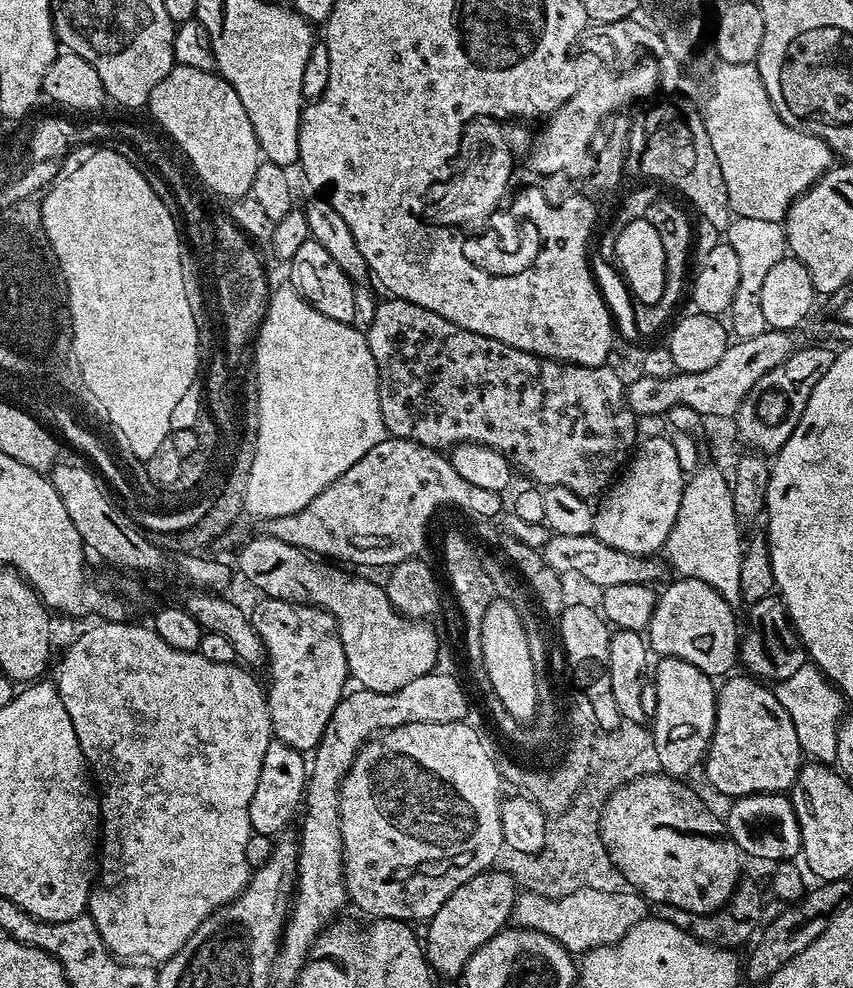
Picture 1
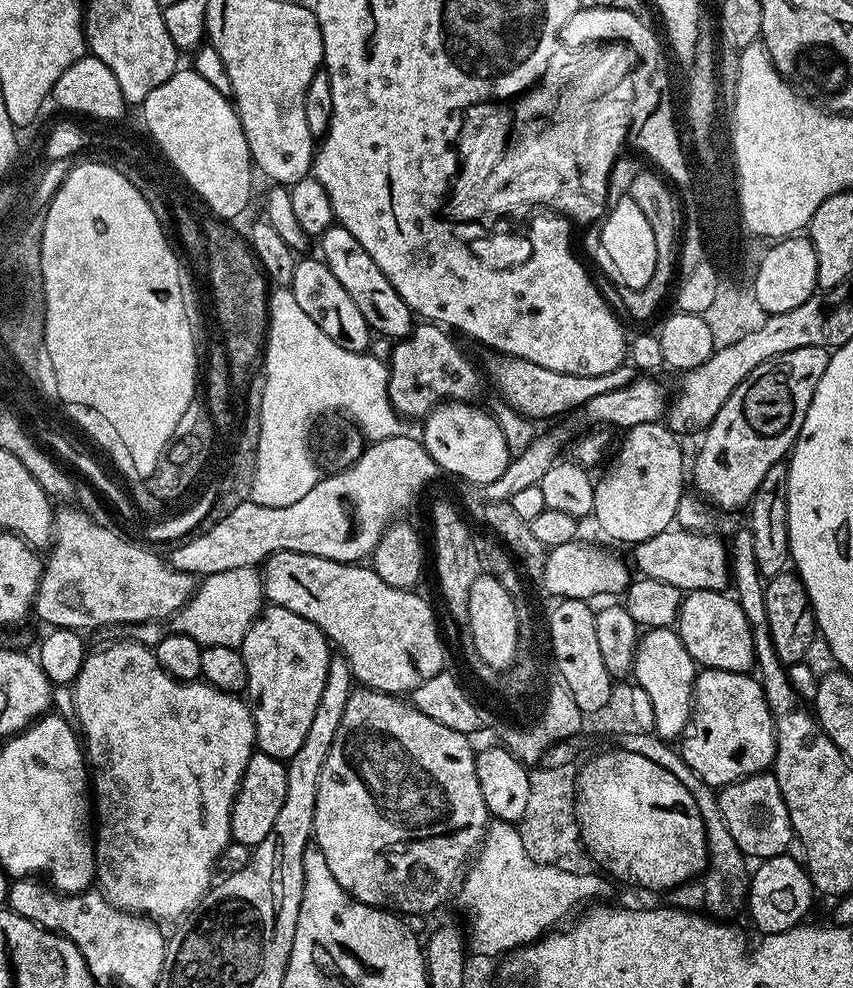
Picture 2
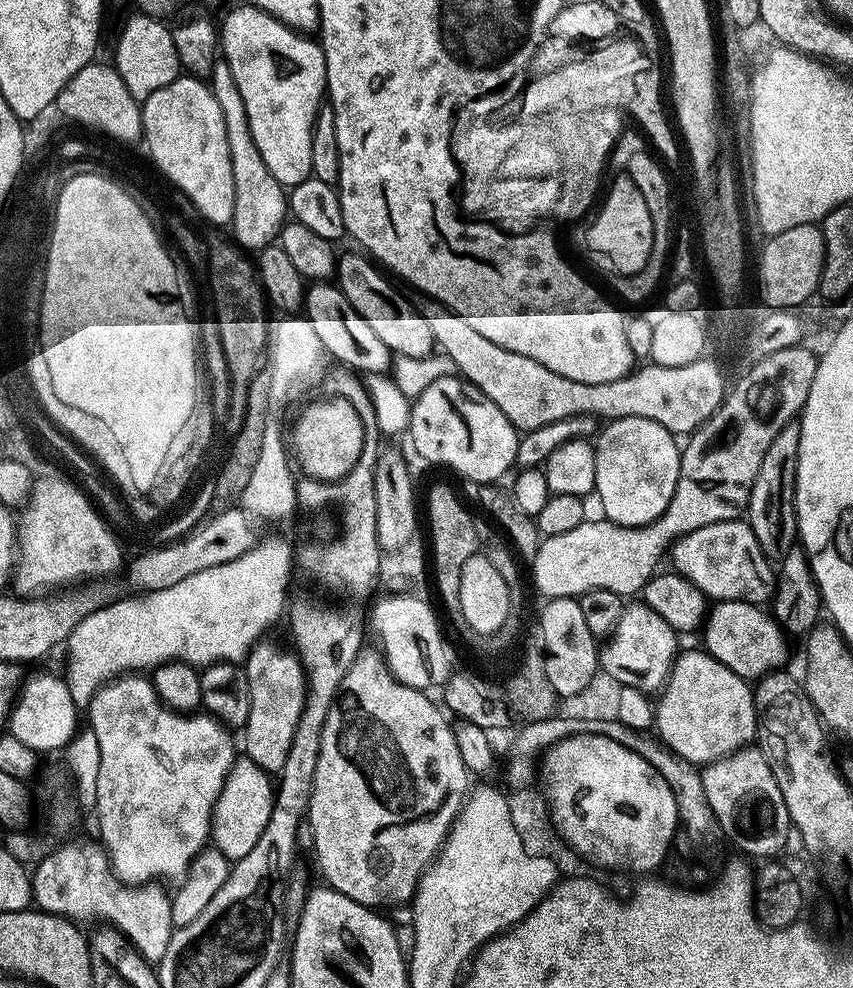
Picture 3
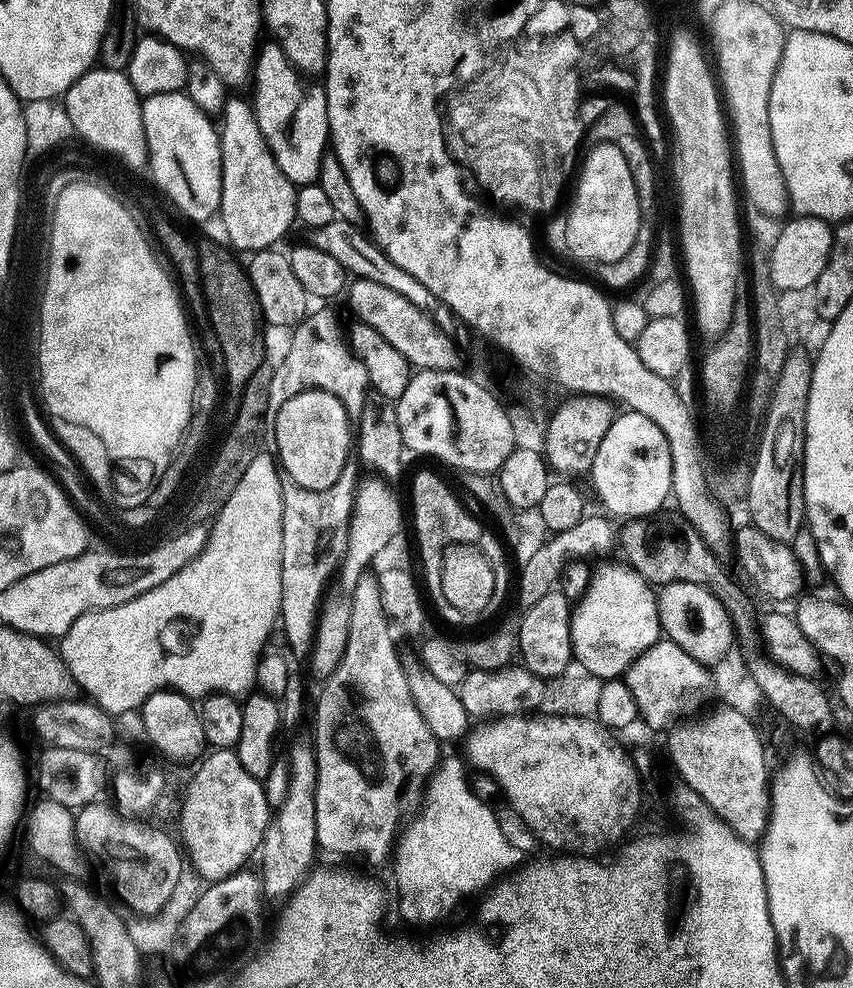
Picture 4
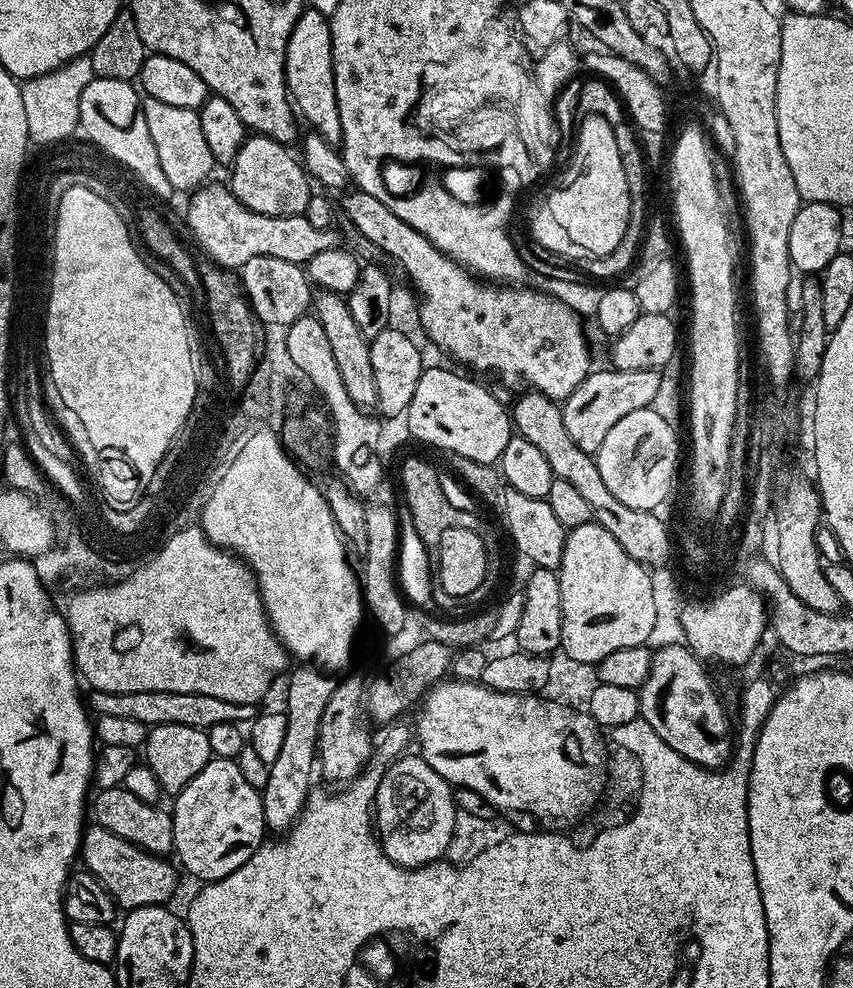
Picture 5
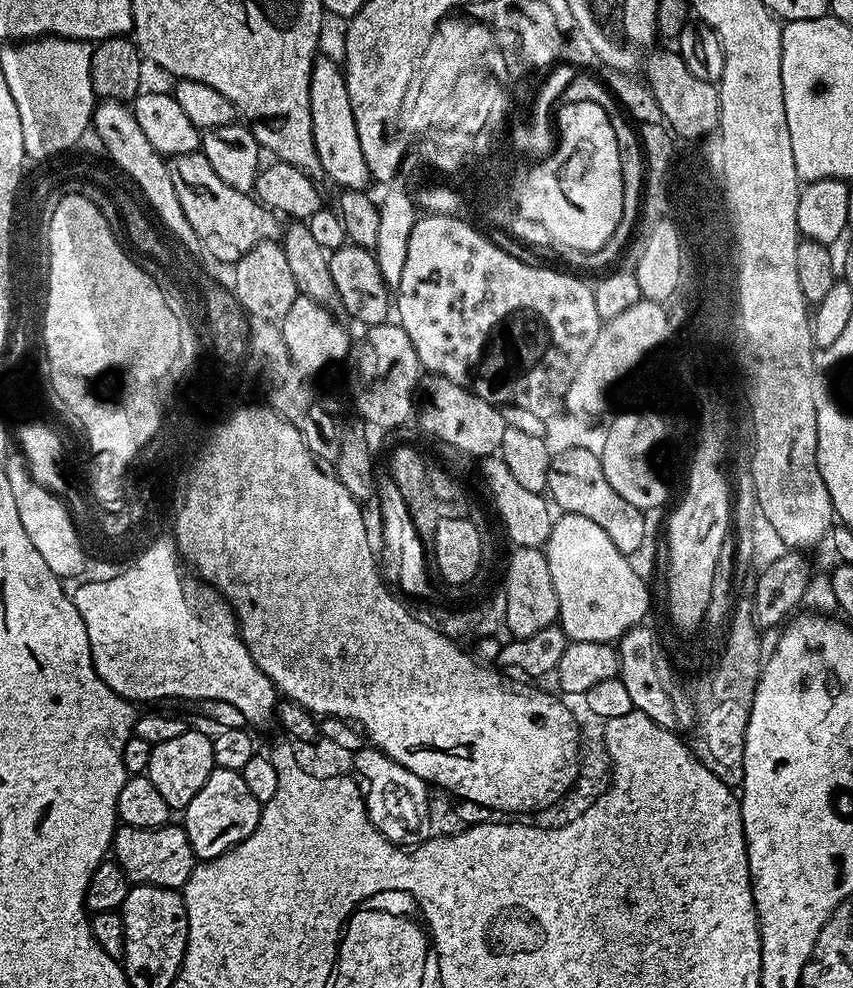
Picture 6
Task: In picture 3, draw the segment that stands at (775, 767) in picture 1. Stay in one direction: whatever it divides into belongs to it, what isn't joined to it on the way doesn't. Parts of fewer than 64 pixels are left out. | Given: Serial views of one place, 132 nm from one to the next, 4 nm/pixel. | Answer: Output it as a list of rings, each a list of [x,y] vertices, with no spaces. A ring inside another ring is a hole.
[[[681,651],[673,659],[666,683],[658,692],[660,701],[657,699],[654,704],[654,732],[660,744],[695,766],[719,760],[721,756],[751,743],[758,732],[758,713],[749,681],[734,674],[734,670],[718,662],[708,651],[699,651],[684,653]]]

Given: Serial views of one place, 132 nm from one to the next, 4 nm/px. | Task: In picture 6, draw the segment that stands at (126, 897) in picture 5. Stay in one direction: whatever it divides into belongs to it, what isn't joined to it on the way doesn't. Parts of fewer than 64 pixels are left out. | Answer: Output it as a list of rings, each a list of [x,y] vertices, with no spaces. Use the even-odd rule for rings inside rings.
[[[169,822],[160,828],[139,828],[120,824],[112,835],[111,855],[122,866],[133,885],[149,884],[163,888],[183,889],[184,883],[196,869],[197,858],[192,853],[190,838],[186,838],[179,823]]]

